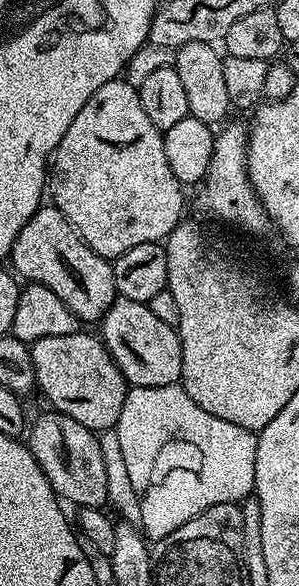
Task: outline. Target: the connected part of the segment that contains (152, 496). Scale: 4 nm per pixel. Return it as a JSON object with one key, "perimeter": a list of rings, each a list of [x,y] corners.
{"perimeter":[[[180,384],[130,388],[125,394],[123,411],[119,411],[115,432],[119,435],[123,460],[127,462],[127,475],[131,475],[131,483],[141,499],[139,525],[150,542],[162,541],[211,505],[241,503],[254,492],[257,454],[254,430],[227,423],[227,419],[203,411]]]}

